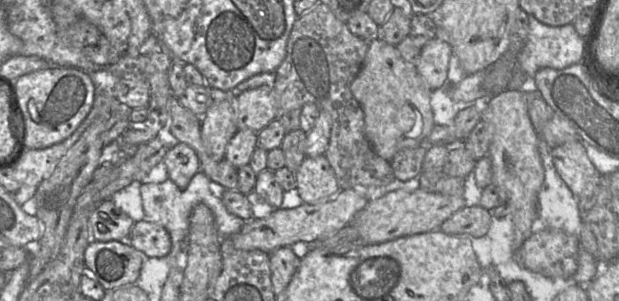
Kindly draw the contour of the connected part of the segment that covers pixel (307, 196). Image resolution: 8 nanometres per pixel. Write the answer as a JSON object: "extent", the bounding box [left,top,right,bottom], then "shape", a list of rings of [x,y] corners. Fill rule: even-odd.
{"extent":[295,155,341,203],"shape":[[[325,155],[305,157],[295,176],[296,189],[304,203],[327,201],[341,190],[336,174]]]}

